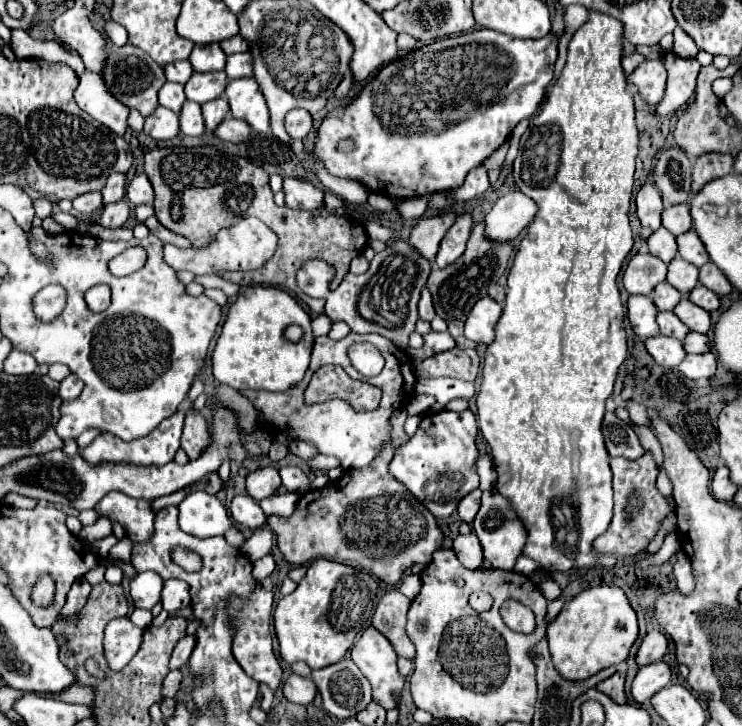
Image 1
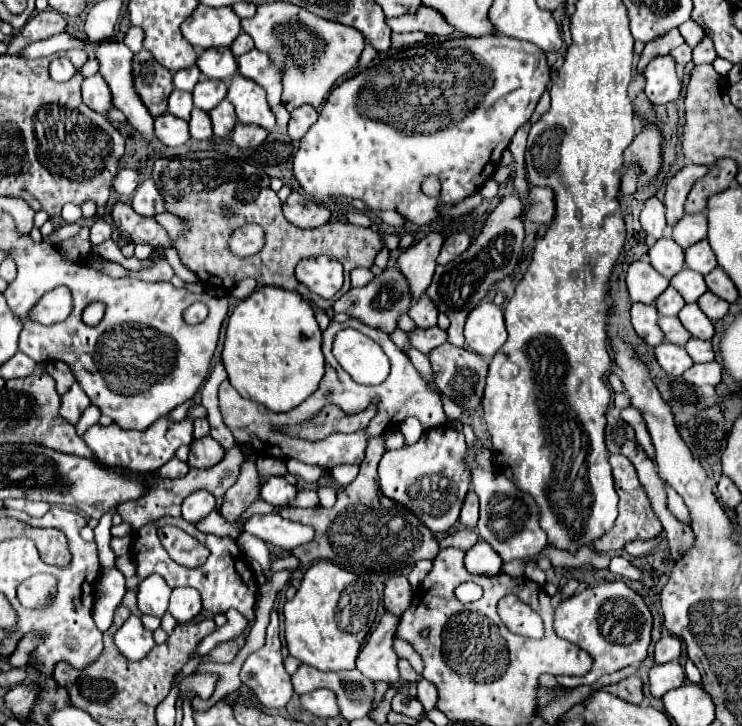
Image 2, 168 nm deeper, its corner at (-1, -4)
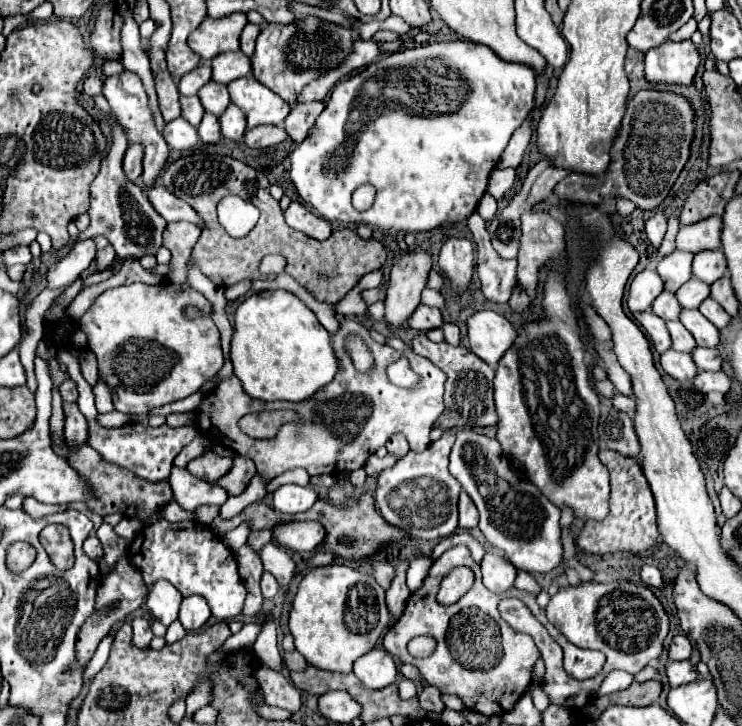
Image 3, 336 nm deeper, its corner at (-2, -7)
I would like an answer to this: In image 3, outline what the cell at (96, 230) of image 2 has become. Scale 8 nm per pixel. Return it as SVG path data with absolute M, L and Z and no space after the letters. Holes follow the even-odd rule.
M90 238L76 242L66 256L62 256L56 264L48 268L46 288L58 290L58 288L70 286L90 268L90 264L94 262L94 256L96 256L96 248Z

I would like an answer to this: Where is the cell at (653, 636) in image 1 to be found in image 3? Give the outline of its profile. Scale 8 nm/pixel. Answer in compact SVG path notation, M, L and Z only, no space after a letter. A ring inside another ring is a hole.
M678 634L670 644L670 660L686 660L692 656L692 644L688 636Z

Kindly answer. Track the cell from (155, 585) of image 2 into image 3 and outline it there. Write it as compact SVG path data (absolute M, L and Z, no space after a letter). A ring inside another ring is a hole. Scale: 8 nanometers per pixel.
M158 580L146 598L146 606L150 614L160 620L164 626L170 626L178 618L178 610L182 604L182 594L166 580Z

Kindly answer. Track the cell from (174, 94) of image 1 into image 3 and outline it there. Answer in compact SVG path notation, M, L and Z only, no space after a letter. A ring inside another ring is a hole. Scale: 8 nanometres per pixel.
M182 96L180 104L182 104L182 118L186 122L190 122L192 126L198 126L204 116L204 108L200 104L200 98L198 96Z

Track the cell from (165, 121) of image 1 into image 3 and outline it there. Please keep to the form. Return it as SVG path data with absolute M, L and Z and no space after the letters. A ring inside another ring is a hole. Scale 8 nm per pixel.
M176 118L166 124L164 140L172 150L190 150L198 144L198 130L182 118Z

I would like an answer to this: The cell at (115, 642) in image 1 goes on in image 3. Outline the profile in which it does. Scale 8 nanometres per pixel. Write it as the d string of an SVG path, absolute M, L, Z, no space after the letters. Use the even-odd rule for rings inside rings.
M134 618L132 620L132 628L134 628L134 646L138 648L148 648L150 646L150 620L146 618Z

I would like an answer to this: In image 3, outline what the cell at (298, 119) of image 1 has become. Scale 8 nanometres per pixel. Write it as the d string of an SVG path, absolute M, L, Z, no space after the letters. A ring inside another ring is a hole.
M316 100L296 104L284 122L284 128L288 130L290 138L294 142L302 142L306 138L308 130L314 126L316 118L322 114L322 110L324 110L324 102L316 102Z

